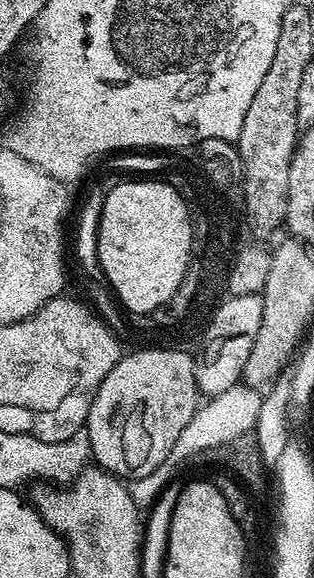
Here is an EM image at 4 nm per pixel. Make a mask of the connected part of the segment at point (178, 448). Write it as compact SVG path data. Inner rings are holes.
M240 382L229 386L229 390L225 390L221 394L204 399L189 422L186 423L181 434L178 435L177 442L173 444L168 457L151 474L130 481L131 497L135 505L140 510L150 509L163 489L172 483L174 476L171 475L174 474L175 467L185 463L190 456L195 456L198 452L210 453L213 448L220 448L233 442L233 438L241 438L241 434L255 432L263 398L264 393L258 387Z

